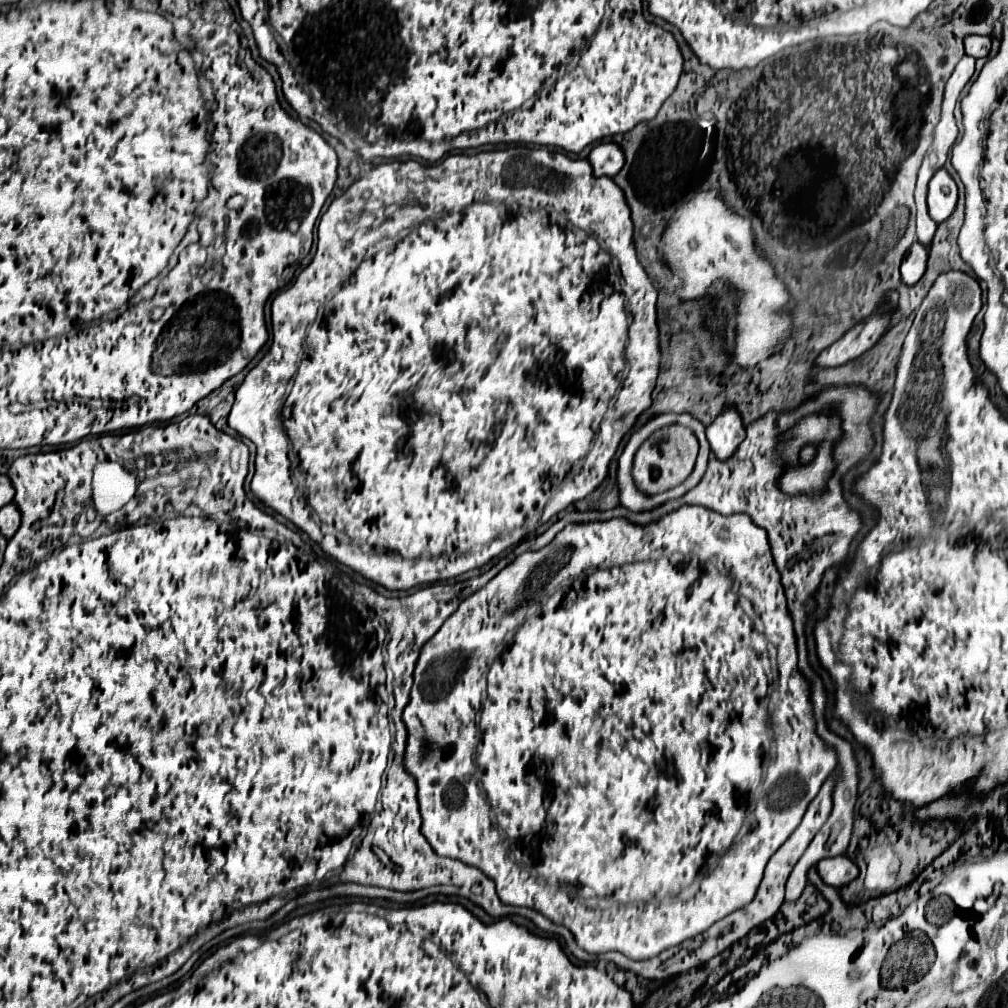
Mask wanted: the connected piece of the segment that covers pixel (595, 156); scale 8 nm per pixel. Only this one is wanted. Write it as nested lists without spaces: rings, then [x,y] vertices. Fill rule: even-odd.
[[[601,142],[597,144],[591,154],[589,162],[593,166],[595,176],[617,176],[621,166],[625,164],[625,154],[621,154],[621,148],[615,146],[615,142]]]

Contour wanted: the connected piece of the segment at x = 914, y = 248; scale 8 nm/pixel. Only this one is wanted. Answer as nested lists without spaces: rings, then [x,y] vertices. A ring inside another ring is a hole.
[[[913,242],[901,264],[901,280],[909,286],[915,284],[923,276],[925,266],[927,266],[927,248],[921,242]]]

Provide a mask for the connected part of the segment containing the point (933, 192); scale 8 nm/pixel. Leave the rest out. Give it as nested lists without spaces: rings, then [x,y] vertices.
[[[945,168],[937,170],[935,176],[929,182],[929,194],[927,194],[927,204],[929,204],[929,214],[931,218],[941,224],[951,216],[957,204],[957,184],[949,176]]]

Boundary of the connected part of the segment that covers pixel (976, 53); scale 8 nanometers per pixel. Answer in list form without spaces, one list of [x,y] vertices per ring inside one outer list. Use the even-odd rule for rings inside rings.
[[[967,36],[965,38],[965,54],[973,58],[983,58],[991,50],[991,36]]]

